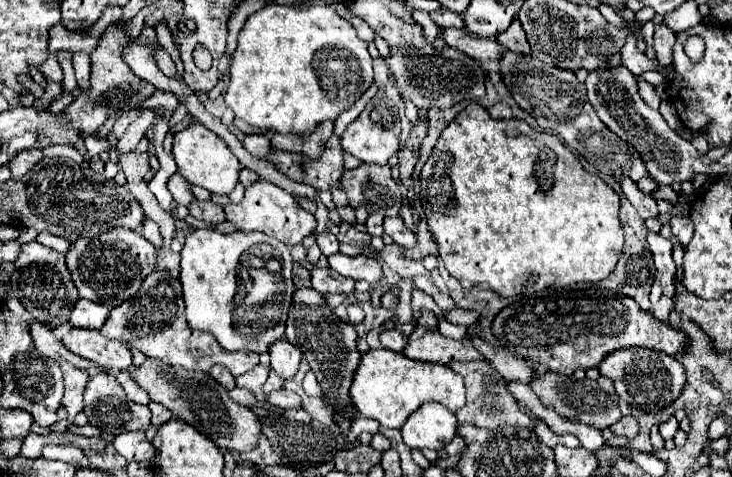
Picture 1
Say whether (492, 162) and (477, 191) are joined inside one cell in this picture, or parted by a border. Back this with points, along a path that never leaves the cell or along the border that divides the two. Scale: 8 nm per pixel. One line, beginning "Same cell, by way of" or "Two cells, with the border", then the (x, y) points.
Same cell, by way of (486, 177)

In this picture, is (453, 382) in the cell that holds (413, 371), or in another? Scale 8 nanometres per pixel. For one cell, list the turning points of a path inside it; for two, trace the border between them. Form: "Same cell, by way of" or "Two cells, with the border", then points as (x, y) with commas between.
Same cell, by way of (433, 377)

